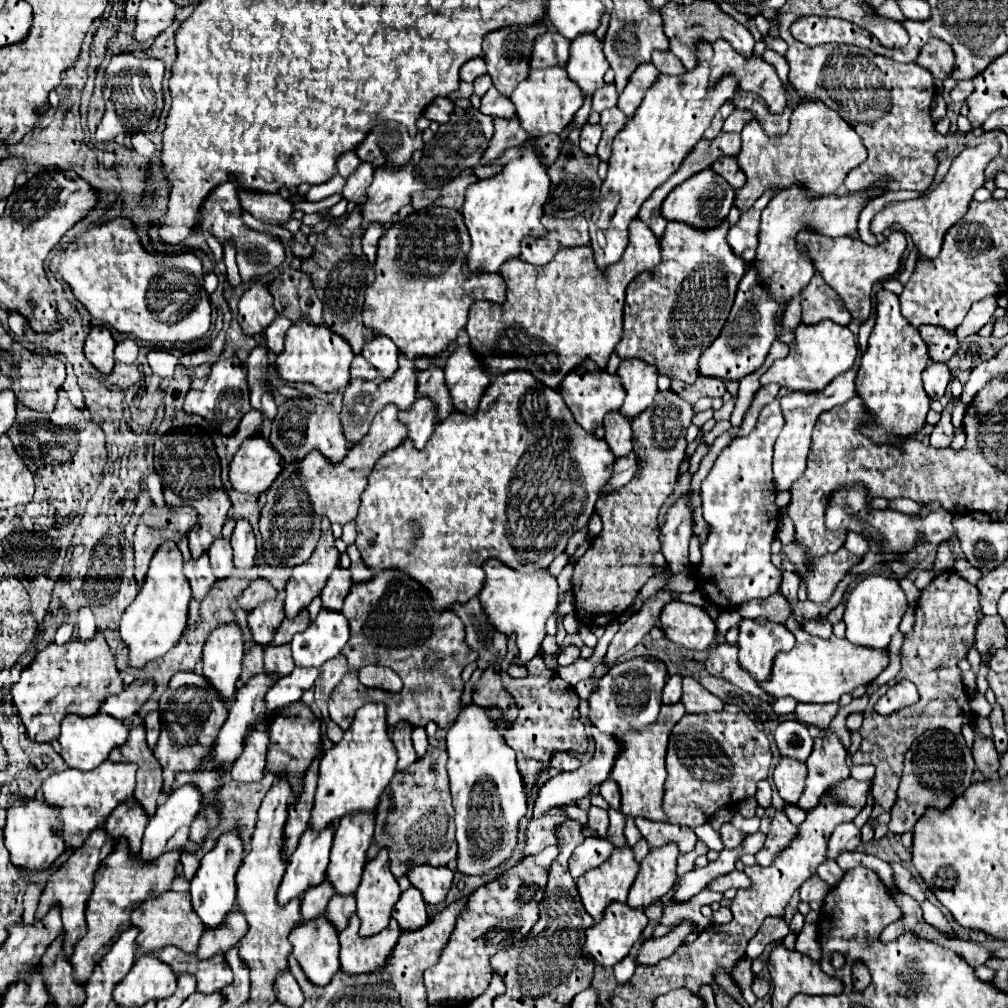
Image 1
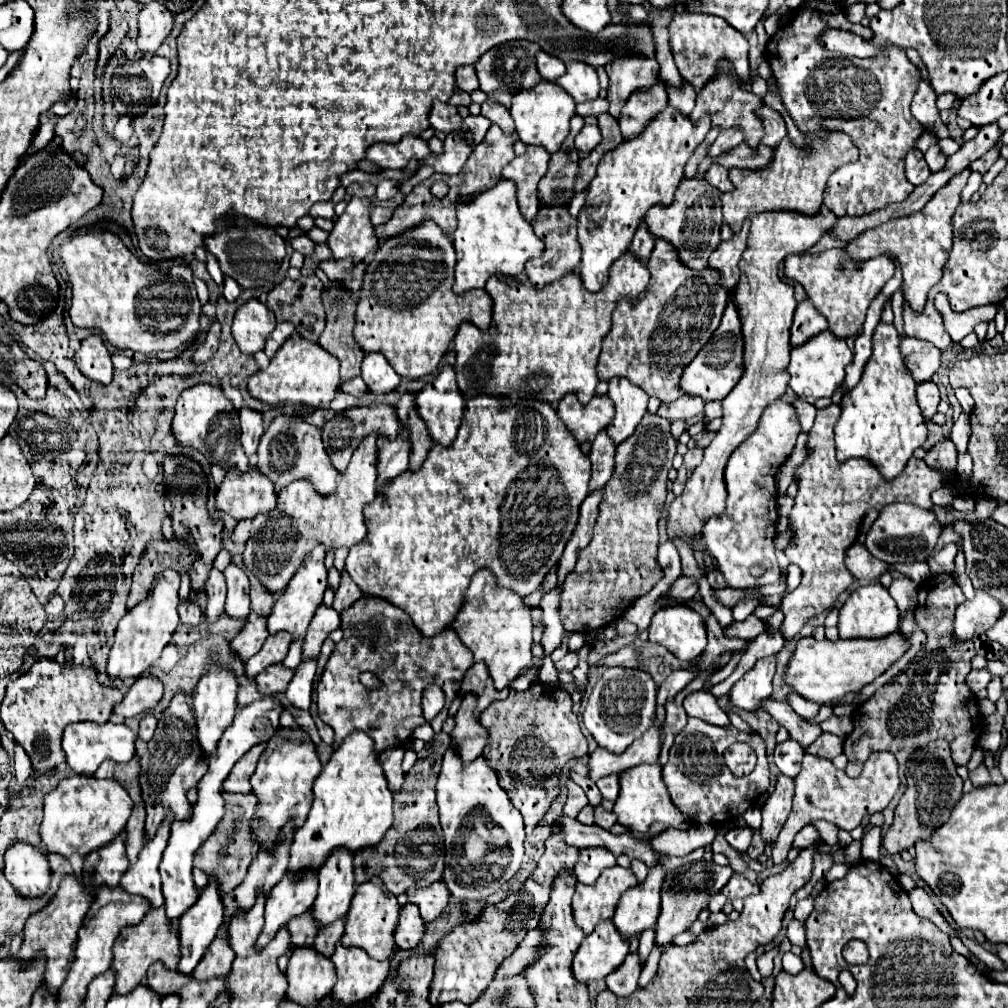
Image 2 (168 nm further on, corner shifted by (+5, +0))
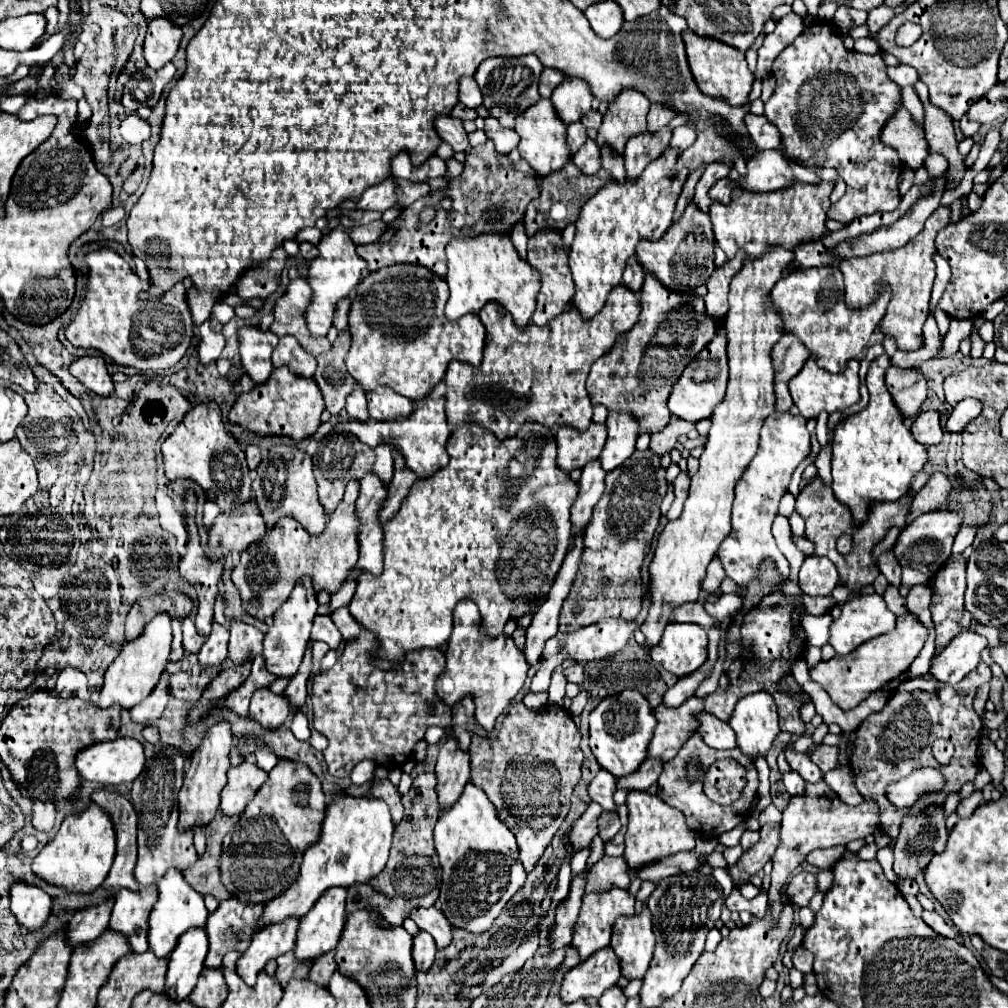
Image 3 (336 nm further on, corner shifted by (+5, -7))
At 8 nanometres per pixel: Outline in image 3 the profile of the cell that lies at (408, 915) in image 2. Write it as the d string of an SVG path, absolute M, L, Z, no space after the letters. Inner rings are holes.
M419 931L415 937L413 937L413 963L415 963L415 969L423 971L427 967L431 967L433 959L435 959L435 941L431 939L429 933L425 931Z

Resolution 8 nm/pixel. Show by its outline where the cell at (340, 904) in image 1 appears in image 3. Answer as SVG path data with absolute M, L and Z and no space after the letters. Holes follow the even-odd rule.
M329 951L325 955L319 955L315 961L313 961L313 967L311 967L311 973L309 973L309 979L321 987L327 987L333 971L337 969L337 963L335 963L335 953Z

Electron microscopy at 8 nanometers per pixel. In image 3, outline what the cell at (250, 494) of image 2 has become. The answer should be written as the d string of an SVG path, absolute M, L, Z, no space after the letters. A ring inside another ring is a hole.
M253 499L241 503L243 513L219 513L209 529L209 545L223 545L225 549L245 551L253 541L267 533L265 521Z

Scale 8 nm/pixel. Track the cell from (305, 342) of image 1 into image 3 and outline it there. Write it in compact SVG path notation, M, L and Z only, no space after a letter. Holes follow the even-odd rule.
M277 367L265 383L255 385L251 391L237 397L229 419L257 435L285 435L301 441L317 431L323 411L323 395L313 377L297 377L289 371L289 367Z

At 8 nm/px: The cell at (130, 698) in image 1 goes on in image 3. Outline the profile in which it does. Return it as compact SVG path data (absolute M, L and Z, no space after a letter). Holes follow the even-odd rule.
M157 685L151 691L151 695L147 699L143 699L143 703L139 703L139 705L135 705L135 707L129 709L129 715L131 715L131 721L133 723L151 725L151 723L155 723L163 715L163 709L167 705L169 695L161 687L165 687L165 685Z

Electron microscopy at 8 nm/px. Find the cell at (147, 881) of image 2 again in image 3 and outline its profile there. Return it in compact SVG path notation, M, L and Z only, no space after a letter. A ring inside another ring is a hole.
M151 885L149 889L141 889L141 891L119 889L115 893L115 907L109 925L111 929L127 935L131 951L135 953L143 953L149 949L149 941L147 941L149 915L157 899L159 899L157 885Z

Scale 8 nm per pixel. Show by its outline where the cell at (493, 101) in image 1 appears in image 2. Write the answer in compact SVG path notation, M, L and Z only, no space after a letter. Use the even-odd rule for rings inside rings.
M485 100L481 104L481 114L485 118L489 118L493 124L497 124L499 128L503 128L503 132L507 132L507 134L515 132L515 122L511 120L511 114L509 114L509 110L505 106L501 106L501 104L493 102L493 100Z

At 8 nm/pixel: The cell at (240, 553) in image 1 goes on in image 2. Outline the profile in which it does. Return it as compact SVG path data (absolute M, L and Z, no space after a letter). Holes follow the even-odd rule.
M229 564L225 570L225 582L227 582L225 614L233 620L247 622L251 608L249 608L249 580L245 570L235 564Z

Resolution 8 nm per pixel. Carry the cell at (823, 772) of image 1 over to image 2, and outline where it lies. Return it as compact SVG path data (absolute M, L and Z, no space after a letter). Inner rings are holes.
M875 752L867 760L867 772L861 772L859 778L849 778L843 770L837 770L831 760L819 758L813 754L805 754L801 774L795 778L795 798L793 810L779 832L779 838L773 846L771 860L773 864L785 864L787 854L793 848L795 834L803 828L813 824L815 820L827 820L837 824L841 830L855 830L861 826L865 816L881 812L887 808L891 798L899 788L899 774L897 774L897 760L889 752Z

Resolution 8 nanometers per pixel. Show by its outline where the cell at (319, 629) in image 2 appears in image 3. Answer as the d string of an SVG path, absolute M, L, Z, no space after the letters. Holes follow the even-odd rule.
M309 643L309 647L307 647L307 651L305 651L305 657L303 657L303 663L301 663L299 671L291 677L291 681L289 681L287 689L285 689L285 695L287 695L287 699L289 699L291 709L305 705L309 675L311 675L311 643Z

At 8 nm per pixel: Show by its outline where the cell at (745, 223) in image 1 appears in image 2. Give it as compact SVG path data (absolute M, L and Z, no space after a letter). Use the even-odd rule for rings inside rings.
M745 220L741 232L735 234L731 240L721 242L719 248L715 252L711 252L711 256L709 256L709 268L717 270L721 274L721 284L723 284L723 288L727 288L727 292L733 292L733 288L739 280L737 264L739 264L743 248L745 248L749 224L751 224L751 220Z

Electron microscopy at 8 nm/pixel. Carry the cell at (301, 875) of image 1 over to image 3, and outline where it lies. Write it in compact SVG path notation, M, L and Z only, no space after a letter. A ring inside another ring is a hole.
M287 917L283 923L265 925L259 929L247 951L237 961L237 973L247 985L255 985L257 973L265 967L269 959L283 955L285 951L295 949L299 919Z

